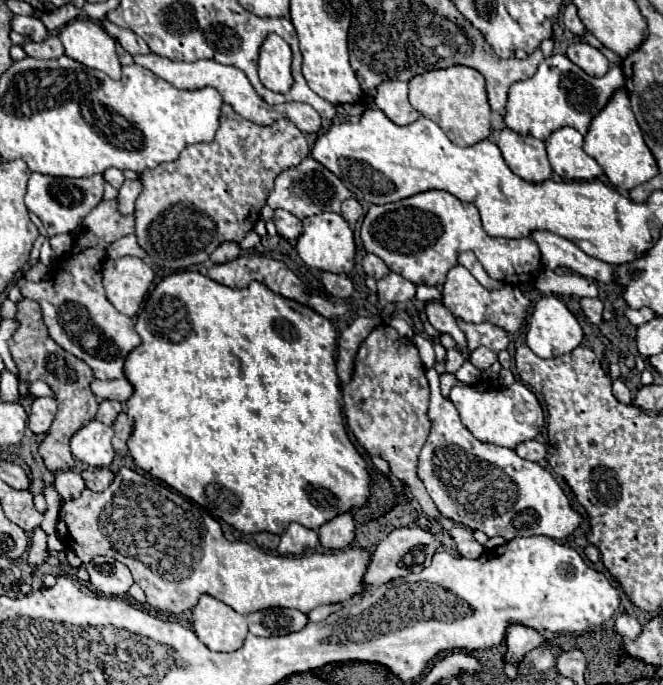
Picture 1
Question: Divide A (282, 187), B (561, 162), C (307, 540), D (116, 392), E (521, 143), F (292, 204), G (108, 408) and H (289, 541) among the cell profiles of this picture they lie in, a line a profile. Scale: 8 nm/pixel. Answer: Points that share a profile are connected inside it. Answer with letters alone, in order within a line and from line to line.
A F
B
C H
D
E
G

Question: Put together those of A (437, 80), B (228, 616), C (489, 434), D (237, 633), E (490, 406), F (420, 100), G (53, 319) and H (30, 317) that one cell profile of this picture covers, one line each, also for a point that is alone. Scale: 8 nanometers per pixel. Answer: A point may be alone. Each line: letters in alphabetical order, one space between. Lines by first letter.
A F
B D
C E
G
H

